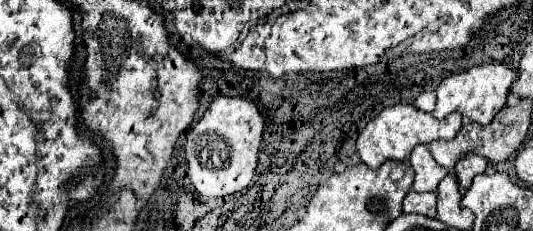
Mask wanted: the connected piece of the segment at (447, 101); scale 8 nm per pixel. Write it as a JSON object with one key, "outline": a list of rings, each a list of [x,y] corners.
{"outline":[[[483,63],[483,65],[475,65],[467,71],[461,71],[457,75],[451,75],[447,79],[443,79],[437,87],[437,107],[433,111],[433,115],[437,119],[443,119],[447,113],[459,111],[463,117],[487,125],[489,121],[493,121],[495,113],[505,105],[507,93],[511,83],[517,79],[517,73],[503,65],[503,63]]]}

